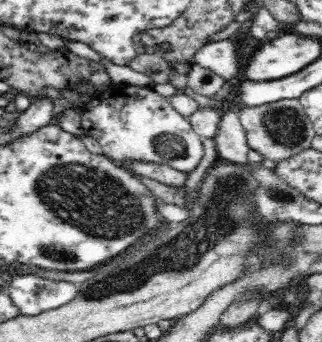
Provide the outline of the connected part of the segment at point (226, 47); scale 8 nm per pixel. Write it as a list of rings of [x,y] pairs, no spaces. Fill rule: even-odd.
[[[234,39],[210,41],[194,55],[193,63],[230,80],[241,71],[233,44]]]

